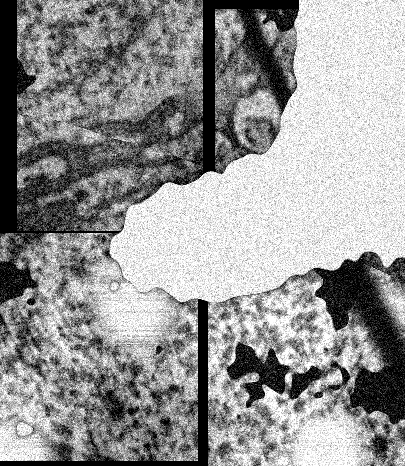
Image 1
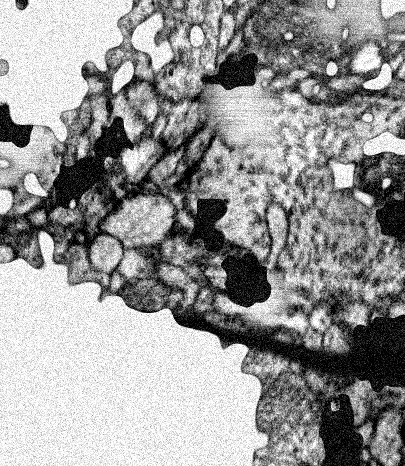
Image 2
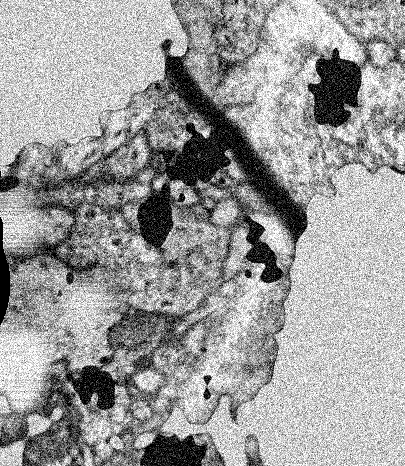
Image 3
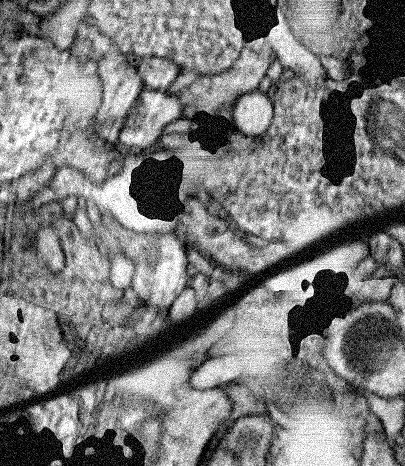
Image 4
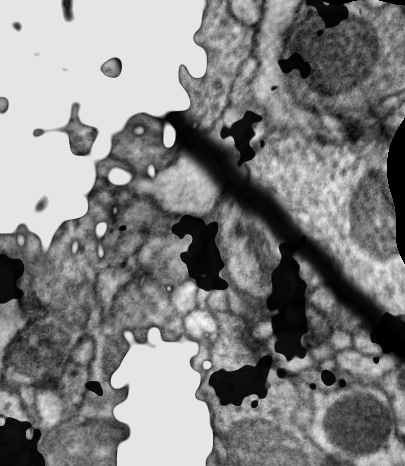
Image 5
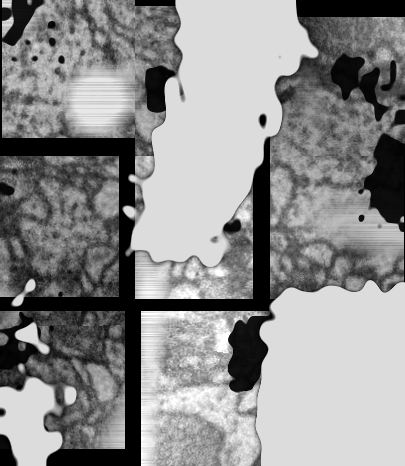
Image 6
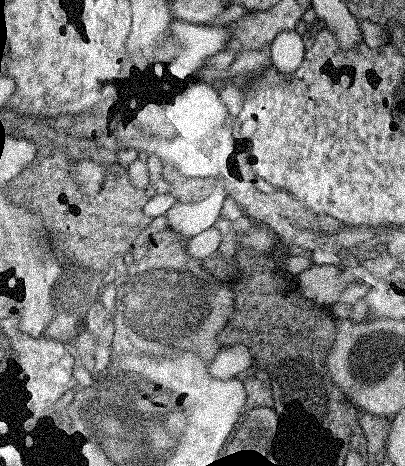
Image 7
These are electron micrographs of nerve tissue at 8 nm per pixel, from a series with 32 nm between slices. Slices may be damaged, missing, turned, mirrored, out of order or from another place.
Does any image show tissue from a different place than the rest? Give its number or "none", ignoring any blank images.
1

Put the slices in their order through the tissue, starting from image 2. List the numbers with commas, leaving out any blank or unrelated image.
2, 6, 5, 4, 7, 3

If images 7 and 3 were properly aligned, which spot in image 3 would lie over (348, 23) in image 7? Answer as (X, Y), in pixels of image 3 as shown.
(346, 43)

